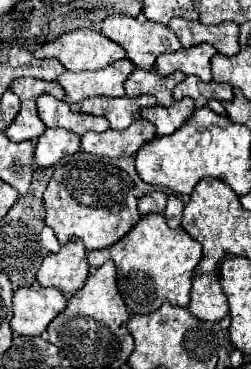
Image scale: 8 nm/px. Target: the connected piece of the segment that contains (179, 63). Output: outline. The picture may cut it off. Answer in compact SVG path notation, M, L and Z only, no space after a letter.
M209 43L193 45L189 49L179 49L175 53L163 53L155 61L155 69L161 75L169 75L173 71L183 71L185 75L197 75L201 81L211 81L211 57L215 55L215 47Z

